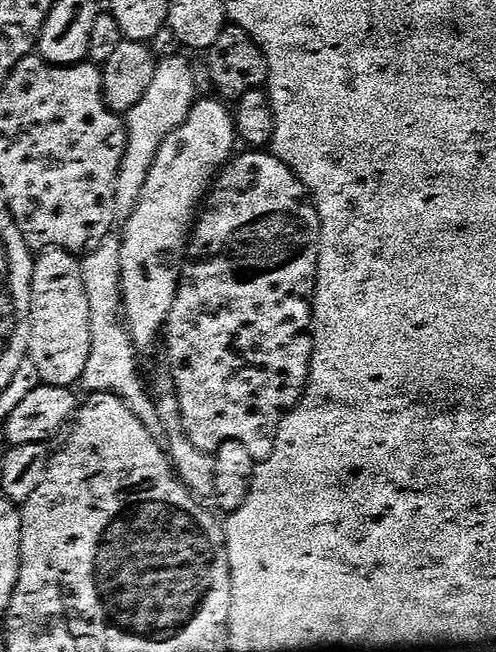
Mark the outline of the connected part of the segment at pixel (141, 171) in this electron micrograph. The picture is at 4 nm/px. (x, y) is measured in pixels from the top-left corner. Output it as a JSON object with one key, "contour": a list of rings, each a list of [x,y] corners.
{"contour":[[[168,56],[165,60],[161,59],[156,66],[154,82],[150,82],[150,90],[146,90],[142,102],[126,114],[127,123],[136,124],[136,128],[133,125],[128,128],[128,149],[124,151],[124,164],[120,167],[118,188],[123,195],[125,192],[131,198],[139,197],[162,142],[188,117],[197,99],[196,76],[187,58]]]}

